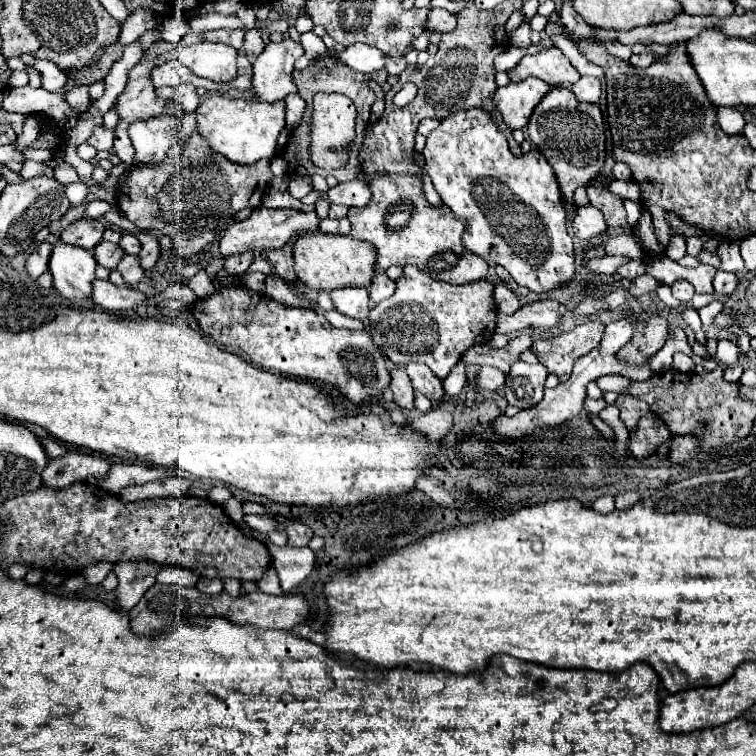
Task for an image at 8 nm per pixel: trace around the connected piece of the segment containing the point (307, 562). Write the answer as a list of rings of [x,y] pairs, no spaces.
[[[268,544],[268,552],[272,556],[272,566],[280,576],[280,584],[284,592],[298,586],[316,568],[316,554],[308,546],[292,548],[292,546]]]

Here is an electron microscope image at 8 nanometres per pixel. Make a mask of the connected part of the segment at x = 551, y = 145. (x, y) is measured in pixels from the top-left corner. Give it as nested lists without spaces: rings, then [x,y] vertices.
[[[566,86],[552,88],[532,112],[530,122],[528,122],[528,136],[530,136],[532,146],[538,152],[542,152],[546,160],[550,162],[550,166],[554,168],[564,200],[570,202],[566,210],[572,220],[576,214],[574,212],[576,206],[572,204],[574,188],[588,186],[588,184],[600,186],[598,182],[594,182],[594,178],[604,166],[606,136],[604,136],[604,122],[602,122],[602,112],[598,104],[578,102],[574,98],[574,92]]]

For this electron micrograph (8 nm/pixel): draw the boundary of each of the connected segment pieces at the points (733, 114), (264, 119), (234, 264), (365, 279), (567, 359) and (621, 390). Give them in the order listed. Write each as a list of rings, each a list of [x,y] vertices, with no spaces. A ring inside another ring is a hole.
[[[720,106],[718,108],[718,124],[724,132],[730,132],[730,134],[742,134],[742,128],[746,124],[742,112],[738,108],[726,108],[726,106]]]
[[[210,96],[204,98],[196,110],[196,132],[208,142],[214,154],[228,158],[234,164],[254,164],[262,158],[274,158],[276,138],[286,126],[284,122],[284,102],[244,102],[230,96]]]
[[[244,252],[244,254],[236,254],[236,256],[228,256],[224,260],[224,272],[232,274],[232,276],[240,276],[248,270],[248,266],[252,264],[254,256],[252,252]]]
[[[306,232],[294,246],[294,270],[298,280],[312,290],[336,290],[346,286],[364,286],[368,288],[374,278],[374,246],[354,240],[350,236],[334,236],[324,232]]]
[[[586,322],[582,326],[576,326],[570,332],[562,332],[556,338],[548,340],[534,340],[532,350],[536,352],[540,364],[548,368],[548,372],[554,372],[560,376],[564,382],[564,374],[560,370],[568,370],[566,376],[570,376],[570,370],[578,356],[586,356],[590,350],[594,350],[600,342],[600,332],[598,328],[604,328],[604,322]]]
[[[612,374],[612,376],[602,376],[596,380],[596,384],[604,390],[604,392],[616,392],[616,394],[628,394],[632,380],[622,376],[622,374]]]

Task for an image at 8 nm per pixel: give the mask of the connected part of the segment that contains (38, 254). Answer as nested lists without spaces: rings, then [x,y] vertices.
[[[42,242],[26,260],[26,270],[28,274],[36,280],[38,276],[42,276],[44,272],[48,272],[48,258],[50,258],[50,252],[52,252],[52,244],[48,242]]]

